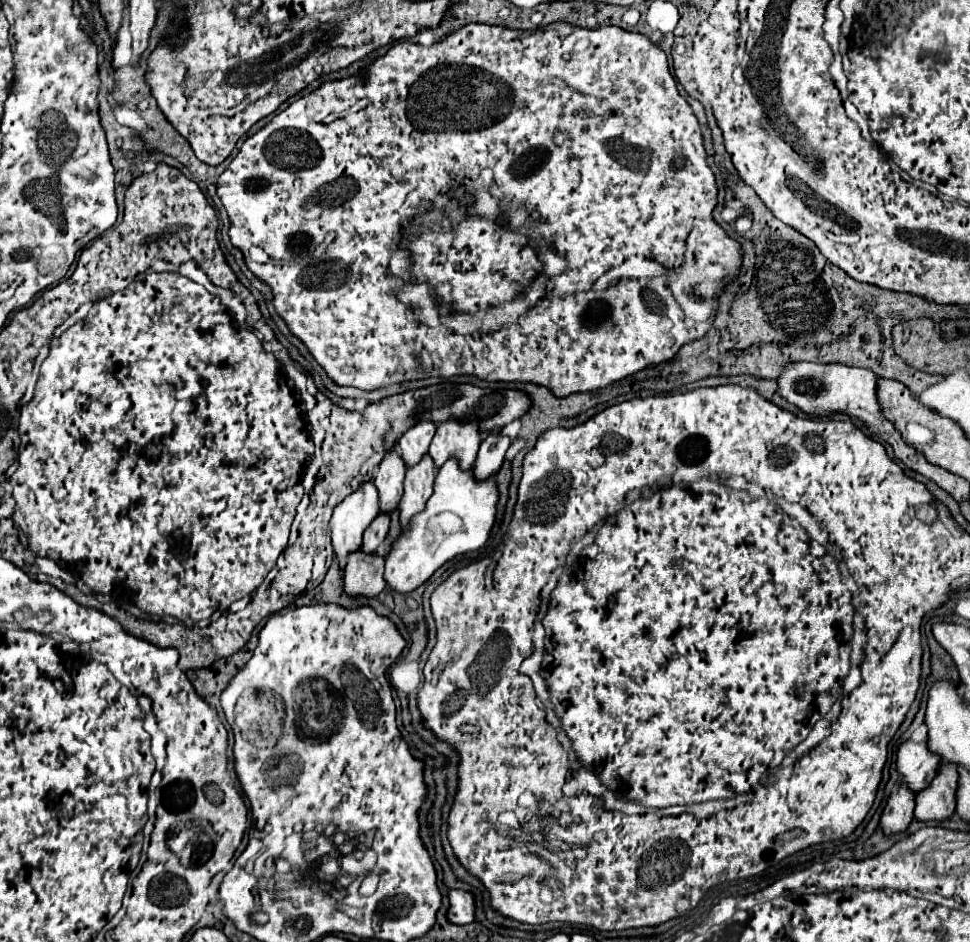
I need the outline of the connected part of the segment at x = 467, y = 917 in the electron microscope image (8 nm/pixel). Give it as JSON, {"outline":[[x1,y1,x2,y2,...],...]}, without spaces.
{"outline":[[452,889,448,891,450,909,448,909,448,921,454,925,468,925,474,921,474,897,472,893]]}

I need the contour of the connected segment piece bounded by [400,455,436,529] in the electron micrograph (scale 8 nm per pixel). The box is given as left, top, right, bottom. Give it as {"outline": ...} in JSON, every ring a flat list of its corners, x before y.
{"outline":[[424,455,416,467,410,467,406,471,404,497,400,501,400,527,402,529,410,525,410,517,414,517,426,507,426,501,430,499,430,493,434,487,434,477,436,477,436,469,430,455]]}

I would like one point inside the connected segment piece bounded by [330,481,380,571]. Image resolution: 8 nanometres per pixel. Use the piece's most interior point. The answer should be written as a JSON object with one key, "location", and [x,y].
{"location":[350,519]}

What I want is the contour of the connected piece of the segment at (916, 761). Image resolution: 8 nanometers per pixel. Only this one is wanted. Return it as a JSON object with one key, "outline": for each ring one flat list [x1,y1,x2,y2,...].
{"outline":[[906,741,898,751,896,767,902,777,902,783,918,795,920,789,924,789,934,779,938,763,940,763,938,755,930,753,926,743]]}

